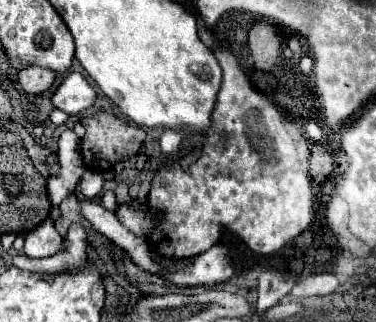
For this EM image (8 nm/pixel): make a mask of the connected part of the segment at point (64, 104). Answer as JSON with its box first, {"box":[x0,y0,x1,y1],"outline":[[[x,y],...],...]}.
{"box":[52,73,96,115],"outline":[[[70,73],[52,97],[52,103],[68,115],[80,115],[82,111],[90,109],[94,101],[96,91],[80,73]]]}

